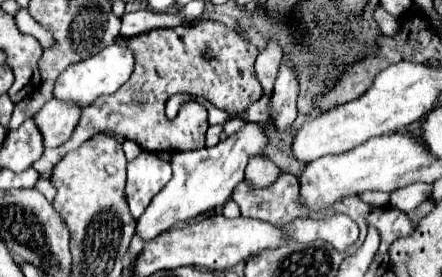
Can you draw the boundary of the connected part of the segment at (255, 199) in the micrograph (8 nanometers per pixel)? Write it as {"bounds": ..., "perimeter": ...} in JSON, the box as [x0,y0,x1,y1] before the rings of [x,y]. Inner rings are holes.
{"bounds":[232,174,306,224],"perimeter":[[[282,174],[268,188],[254,190],[248,182],[236,186],[232,200],[240,206],[242,216],[260,218],[270,224],[286,224],[298,216],[306,216],[306,206],[300,200],[300,186],[294,174]]]}

